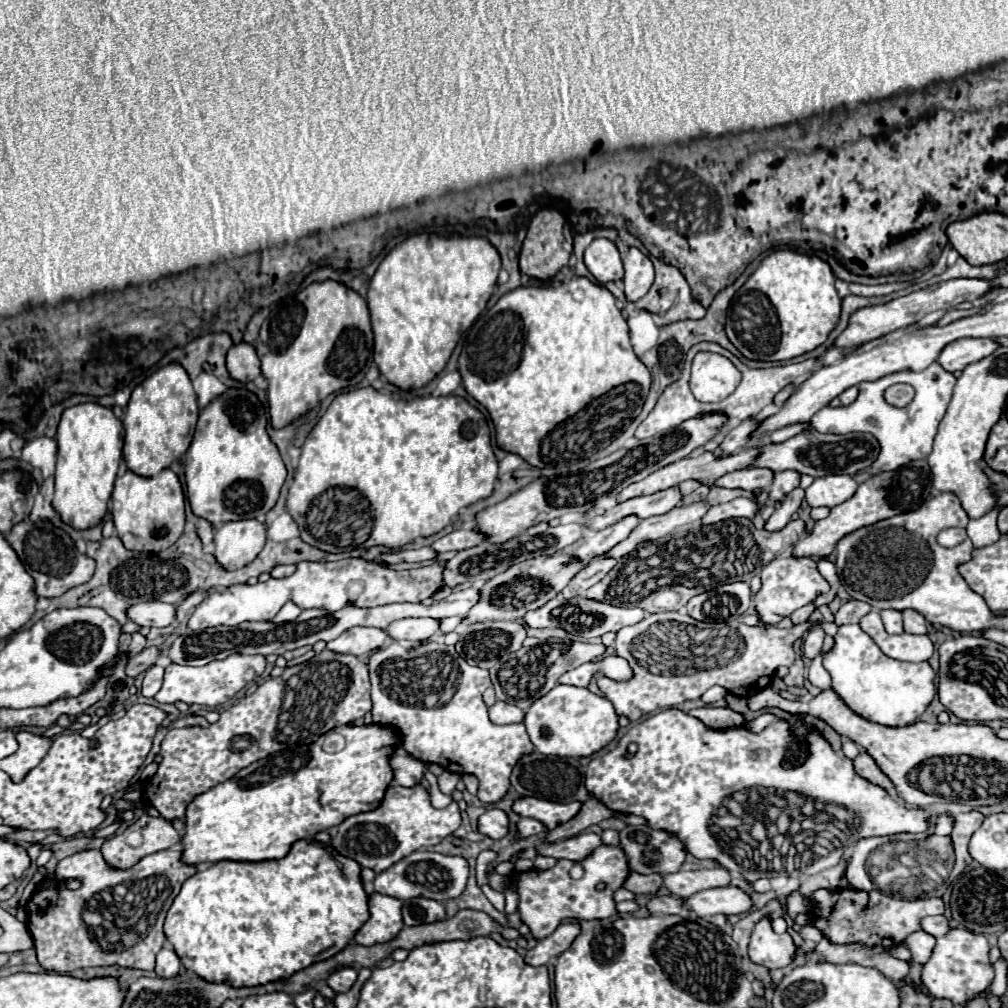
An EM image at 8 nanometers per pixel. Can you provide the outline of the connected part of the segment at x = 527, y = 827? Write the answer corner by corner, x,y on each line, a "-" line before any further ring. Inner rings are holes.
522,818
522,820
518,822
516,828
518,828
518,832
520,832
522,838
526,838
526,836
534,836
534,834
540,834
540,832
546,830
546,826
544,826
542,822
534,820
534,818

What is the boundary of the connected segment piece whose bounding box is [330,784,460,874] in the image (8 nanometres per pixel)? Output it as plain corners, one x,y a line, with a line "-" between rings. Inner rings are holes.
398,784
388,786
384,804
372,812
362,812
358,816
346,818
342,824
330,828
332,848
342,856
356,860
364,868
372,868
376,874
384,872
398,860
406,858
410,852
440,844
460,826
458,804
452,802
444,810
436,810
430,804
430,796
424,786
402,788

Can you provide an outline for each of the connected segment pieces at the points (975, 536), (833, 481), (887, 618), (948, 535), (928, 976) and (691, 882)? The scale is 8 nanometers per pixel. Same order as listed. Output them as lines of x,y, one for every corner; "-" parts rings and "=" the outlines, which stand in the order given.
1000,508
991,510
982,518
968,522
966,532
968,532
968,538
972,540
972,544
976,548
984,548
984,546
991,545
1000,538
1000,532
997,523
995,523
999,512
=
830,474
816,478
810,488
806,488
806,502
810,506
828,506
834,508
844,500
852,498
858,484
852,476
846,474
=
882,610
880,612
884,628
888,634
902,634
902,614
898,610
=
946,528
938,534
938,544
944,548
952,548
952,546
964,542
964,538
966,538
964,528
=
954,928
946,936
936,940
932,958
922,968
922,986
928,988
930,996
948,998
952,1004
966,1004
970,998
980,994
994,978
994,968
988,960
990,944
984,934
=
724,868
690,870
690,872
680,870
678,874
664,876
664,886
674,896
682,896
682,898
708,890
708,888
718,888
718,886
728,886
728,884
730,884
730,872

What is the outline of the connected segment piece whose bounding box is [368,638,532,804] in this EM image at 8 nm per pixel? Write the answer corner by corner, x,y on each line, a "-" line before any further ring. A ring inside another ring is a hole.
430,638
428,642
412,650
392,640
382,650
370,656
368,670
370,670
370,684
372,684
372,718
374,722
396,726
402,732
402,748
406,752
410,752
414,758
422,762
440,764
448,772
474,774
480,780
478,798
486,804
500,802
506,796
506,792
510,790
510,772
514,770
514,764
518,764
522,756
532,752
532,742
526,734
524,724
496,726
490,722
488,708
482,702
482,694
490,686
488,670
470,666
454,650
454,646
446,646
438,638
-
424,670
430,670
428,676
434,682
428,694
424,694

